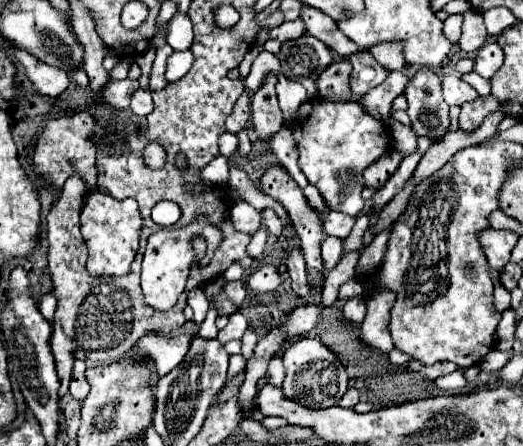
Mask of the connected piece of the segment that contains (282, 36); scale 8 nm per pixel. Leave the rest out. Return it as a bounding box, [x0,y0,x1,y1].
[268,18,306,42]

